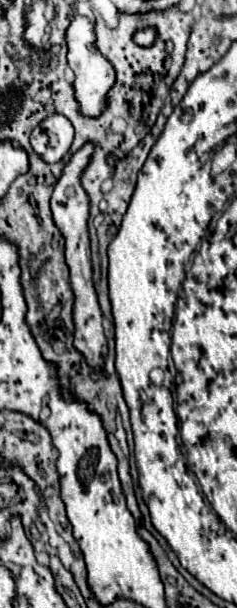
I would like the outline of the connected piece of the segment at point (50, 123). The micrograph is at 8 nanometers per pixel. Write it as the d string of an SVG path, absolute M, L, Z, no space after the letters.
M51 115L31 133L31 145L43 161L55 163L65 157L73 143L73 125L65 115Z

